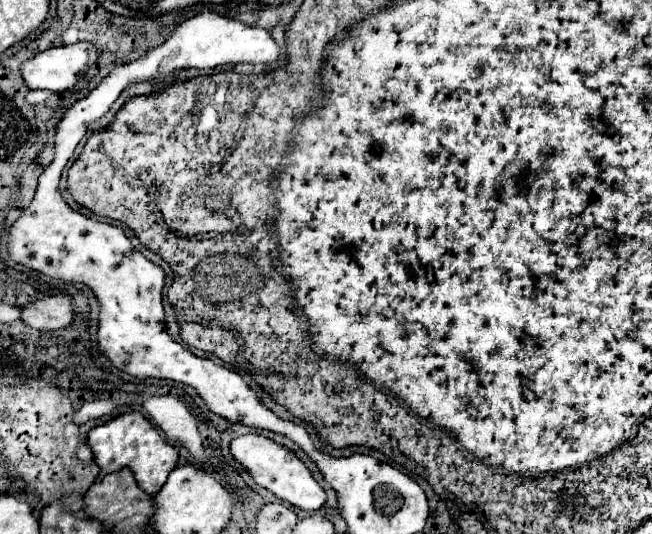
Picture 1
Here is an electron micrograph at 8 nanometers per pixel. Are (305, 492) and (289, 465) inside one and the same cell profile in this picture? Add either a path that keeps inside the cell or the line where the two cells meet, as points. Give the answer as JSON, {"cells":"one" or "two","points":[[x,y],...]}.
{"cells":"one","points":[[296,478]]}

